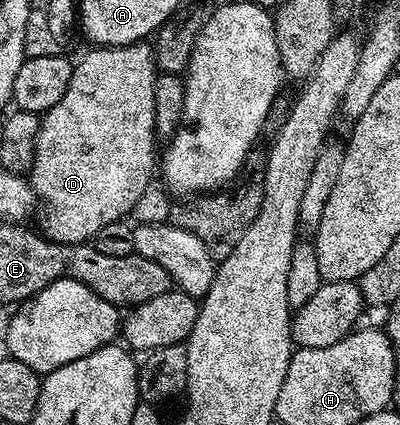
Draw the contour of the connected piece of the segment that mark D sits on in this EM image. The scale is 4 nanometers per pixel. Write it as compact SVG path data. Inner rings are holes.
M149 42L129 43L123 47L99 47L95 46L94 51L90 51L82 60L74 63L72 81L68 81L68 89L64 89L64 97L52 105L41 116L38 124L38 137L36 139L36 153L34 154L34 164L30 167L28 178L30 185L34 189L35 196L44 206L50 210L50 216L46 219L44 234L52 243L84 243L93 240L100 229L109 223L117 223L125 220L133 212L136 201L140 193L149 185L156 175L156 151L154 155L154 81L156 78L156 68L154 65L154 49Z

